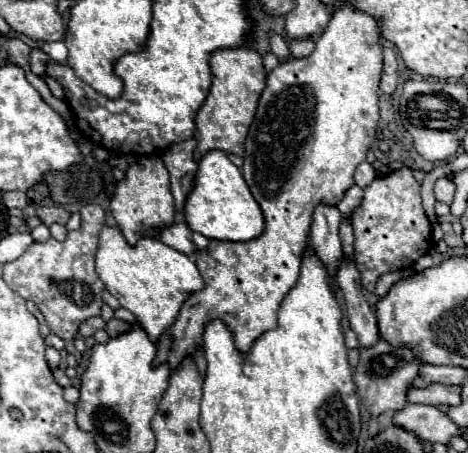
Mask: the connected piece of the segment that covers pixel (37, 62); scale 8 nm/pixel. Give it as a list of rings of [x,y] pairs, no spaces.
[[[30,49],[30,69],[34,75],[44,75],[44,65],[48,55],[42,49]]]

